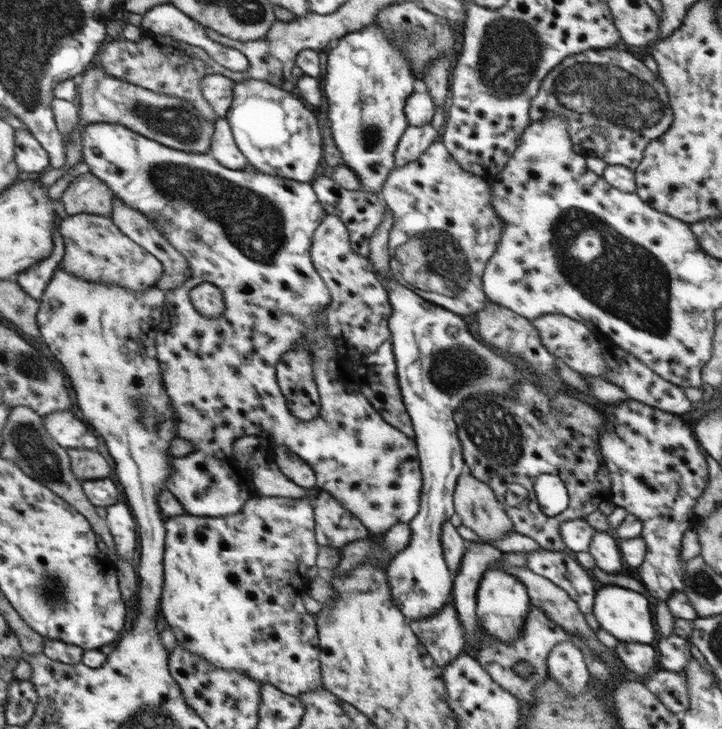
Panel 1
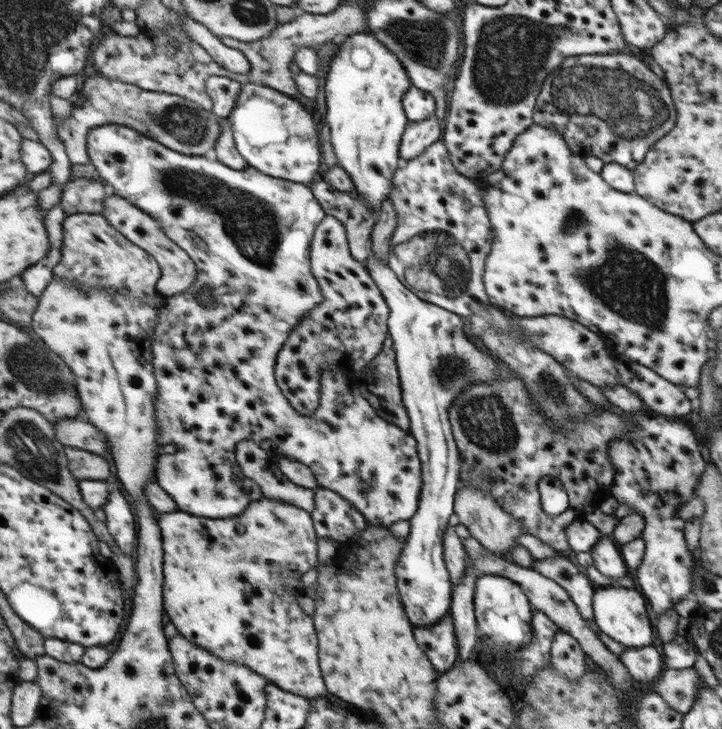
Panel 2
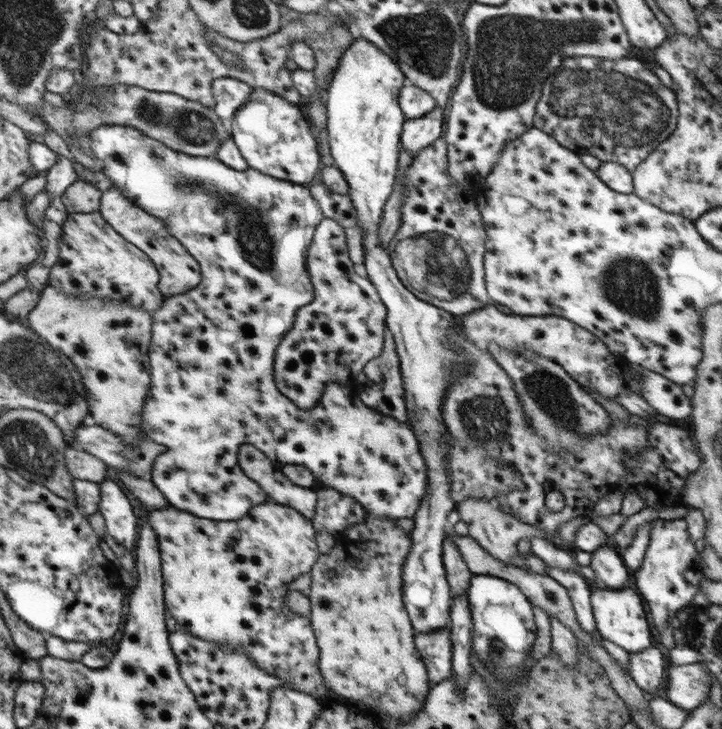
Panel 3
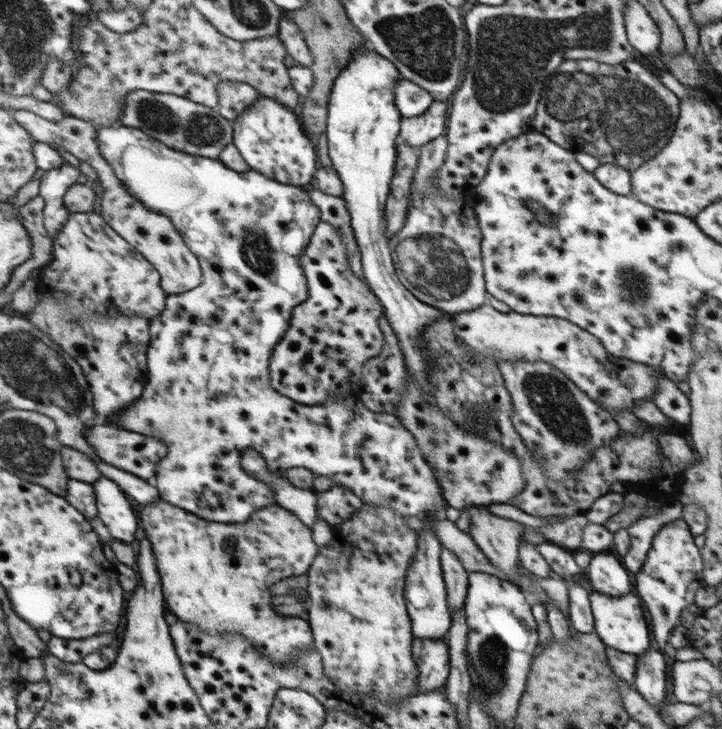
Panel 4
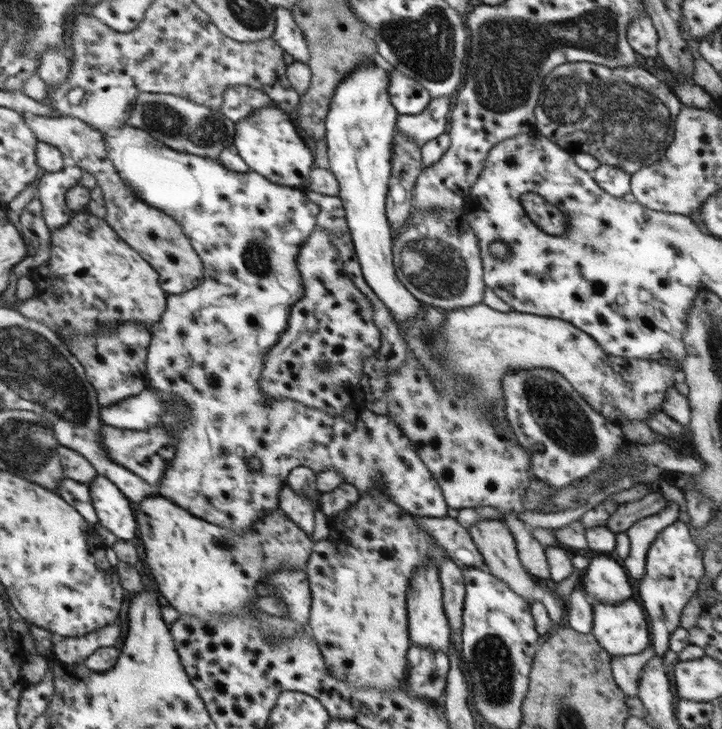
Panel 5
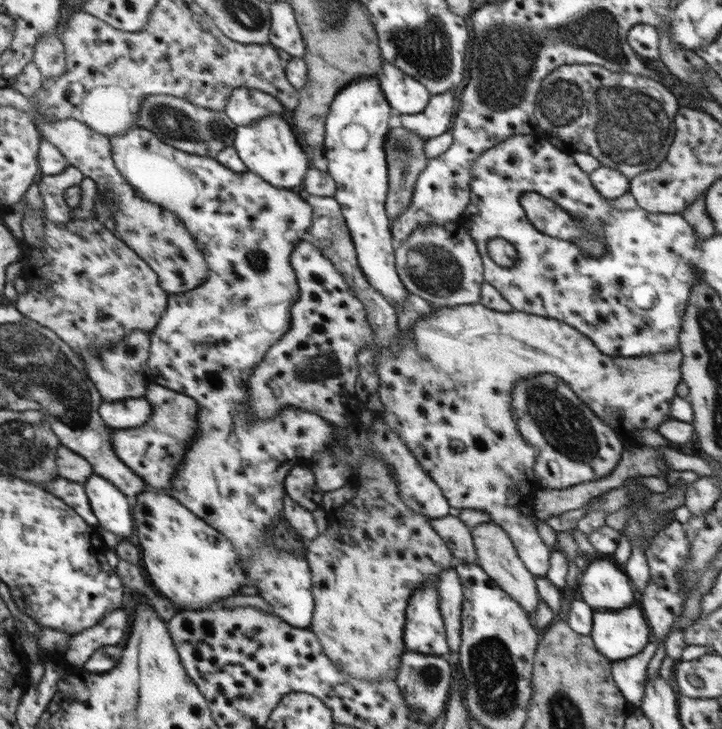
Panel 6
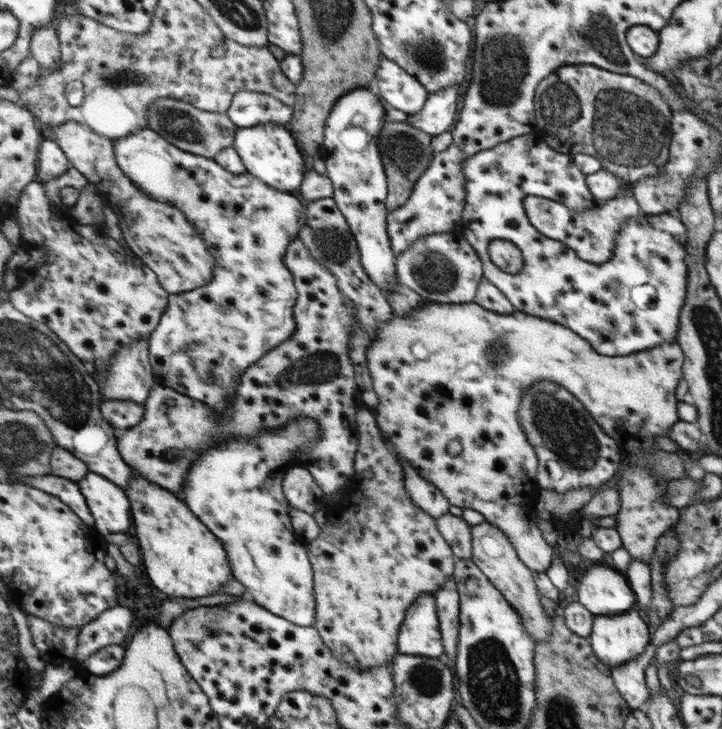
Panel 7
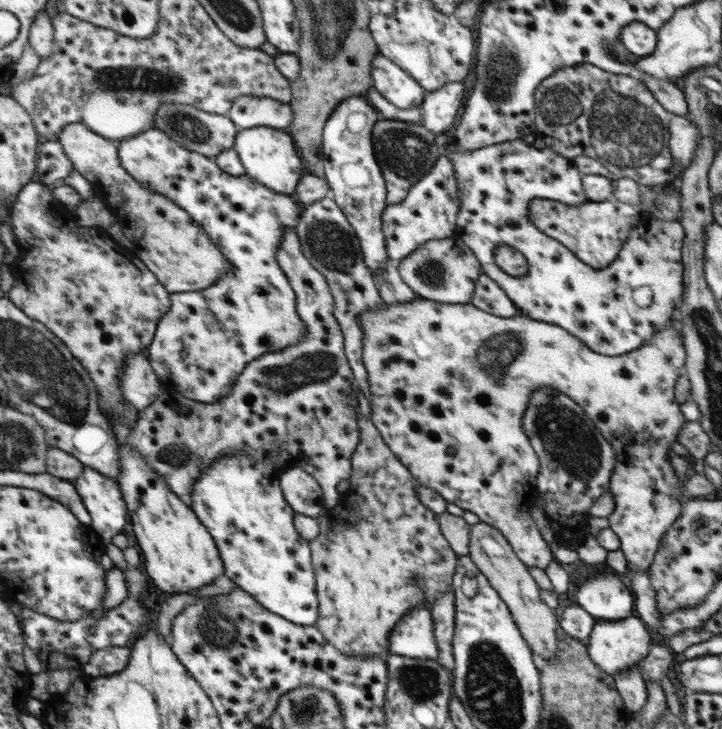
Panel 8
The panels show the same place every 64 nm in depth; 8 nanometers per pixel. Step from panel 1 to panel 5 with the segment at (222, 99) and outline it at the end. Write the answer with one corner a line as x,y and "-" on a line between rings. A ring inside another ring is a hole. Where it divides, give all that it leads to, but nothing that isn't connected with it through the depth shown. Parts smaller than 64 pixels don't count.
232,86
226,88
225,100
220,111
230,117
235,123
253,116
260,108
276,105
268,93
250,86

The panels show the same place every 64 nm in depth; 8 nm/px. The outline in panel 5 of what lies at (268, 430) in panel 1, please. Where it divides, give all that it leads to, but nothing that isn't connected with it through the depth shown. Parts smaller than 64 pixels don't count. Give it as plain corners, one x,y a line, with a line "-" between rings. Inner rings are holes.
127,125
118,128
114,132
108,132
106,134
106,141
110,159
114,161
120,178
143,201
173,216
174,220
178,220
178,223
181,224
181,227
186,232
186,236
189,237
190,243
193,244
194,251
198,252
198,256
201,257
205,265
205,278
201,280
198,288
183,292
179,295
168,295
168,307
165,309
162,319
149,327
152,341
150,342
147,353
146,367
150,382
148,383
146,392
131,399
122,400
113,406
103,408
101,411
105,425
114,426
119,429
140,431
160,425
161,415
165,414
165,410
167,410
167,405
162,403
157,396
148,394
152,390
152,387
158,389
158,391
168,393
175,400
185,402
187,408
189,408
189,414
187,415
186,422
184,422
184,426
180,428
180,432
176,432
176,437
178,437
176,456
170,462
170,467
167,467
163,482
157,486
158,494
168,497
174,503
181,505
183,509
193,513
194,516
202,520
210,521
210,524
216,524
220,528
226,528
226,530
232,530
236,534
244,534
248,528
253,528
254,524
260,518
268,516
268,511
278,510
280,507
280,492
282,486
285,484
285,480
289,477
289,473
293,471
292,468
296,468
296,466
308,466
308,468
311,468
316,473
323,472
324,470
334,470
336,468
336,471
344,476
346,484
352,484
358,489
360,496
368,493
370,489
380,489
380,493
389,496
390,500
398,503
400,507
414,515
438,518
446,517
449,503
445,500
444,490
437,484
436,478
426,468
425,462
416,454
412,442
408,440
408,436
402,430
396,430
396,432
334,432
334,444
332,444
332,428
330,428
328,416
320,416
318,410
307,408
292,400
285,399
270,402
270,400
266,400
264,394
262,394
260,384
257,383
261,379
260,372
263,370
262,366
264,366
264,358
266,358
267,352
279,342
280,336
288,328
290,311
292,310
290,306
294,306
295,302
298,302
304,297
303,278
300,270
298,270
298,266
295,266
295,257
298,257
300,247
308,240
313,230
317,228
317,216
320,214
320,206
314,204
314,201
311,201
306,196
304,190
298,192
294,188
276,186
276,184
268,182
264,176
260,176
256,172
234,172
233,169
227,169
225,165
218,164
218,162
214,162
210,158
202,158
202,156
194,156
194,154
180,154
180,152
164,146
160,140
152,138
148,132
142,132
142,130
138,130
138,128
133,126
-
250,458
258,458
260,460
260,464
262,464
260,470
250,468

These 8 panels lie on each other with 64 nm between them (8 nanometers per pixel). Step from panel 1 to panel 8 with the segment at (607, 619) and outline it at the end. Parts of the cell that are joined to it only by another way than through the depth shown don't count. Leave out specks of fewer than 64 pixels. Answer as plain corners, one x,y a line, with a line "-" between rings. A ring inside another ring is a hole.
635,615
616,621
596,621
587,645
594,664
598,664
598,668
614,677
614,674
630,670
640,664
650,650
650,640
652,638
646,630
646,624

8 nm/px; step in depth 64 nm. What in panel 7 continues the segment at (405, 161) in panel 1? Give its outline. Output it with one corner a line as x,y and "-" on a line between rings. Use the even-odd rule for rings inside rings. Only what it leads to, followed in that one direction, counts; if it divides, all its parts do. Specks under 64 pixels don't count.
452,85
441,91
429,93
422,110
408,116
405,122
433,138
448,132
458,114
458,87
459,85

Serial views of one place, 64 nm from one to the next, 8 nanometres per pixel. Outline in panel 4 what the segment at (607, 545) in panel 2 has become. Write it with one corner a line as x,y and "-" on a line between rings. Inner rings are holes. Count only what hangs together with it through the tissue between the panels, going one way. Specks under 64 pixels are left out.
595,553
587,567
588,574
583,576
590,591
606,596
624,596
632,590
628,569
610,554

